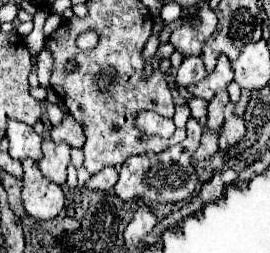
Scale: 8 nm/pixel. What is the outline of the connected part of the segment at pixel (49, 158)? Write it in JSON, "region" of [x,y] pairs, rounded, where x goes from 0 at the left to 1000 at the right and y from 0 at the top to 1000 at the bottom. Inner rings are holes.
{"region":[[[159,549],[159,621],[137,644],[137,660],[152,668],[152,684],[189,708],[211,731],[233,731],[248,715],[248,652],[263,636],[256,605],[263,581],[248,565],[211,565],[196,549]]]}

